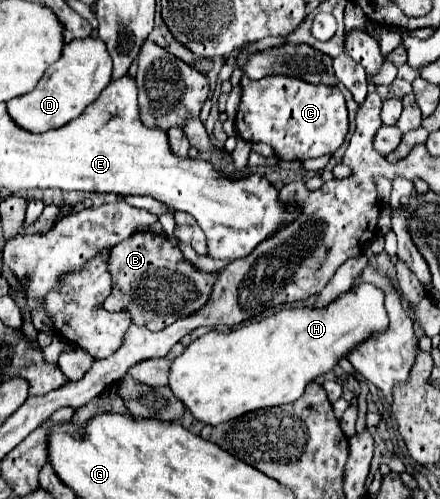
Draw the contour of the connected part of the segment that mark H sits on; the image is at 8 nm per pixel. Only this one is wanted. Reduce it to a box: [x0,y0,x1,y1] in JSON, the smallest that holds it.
[169,283,389,425]

